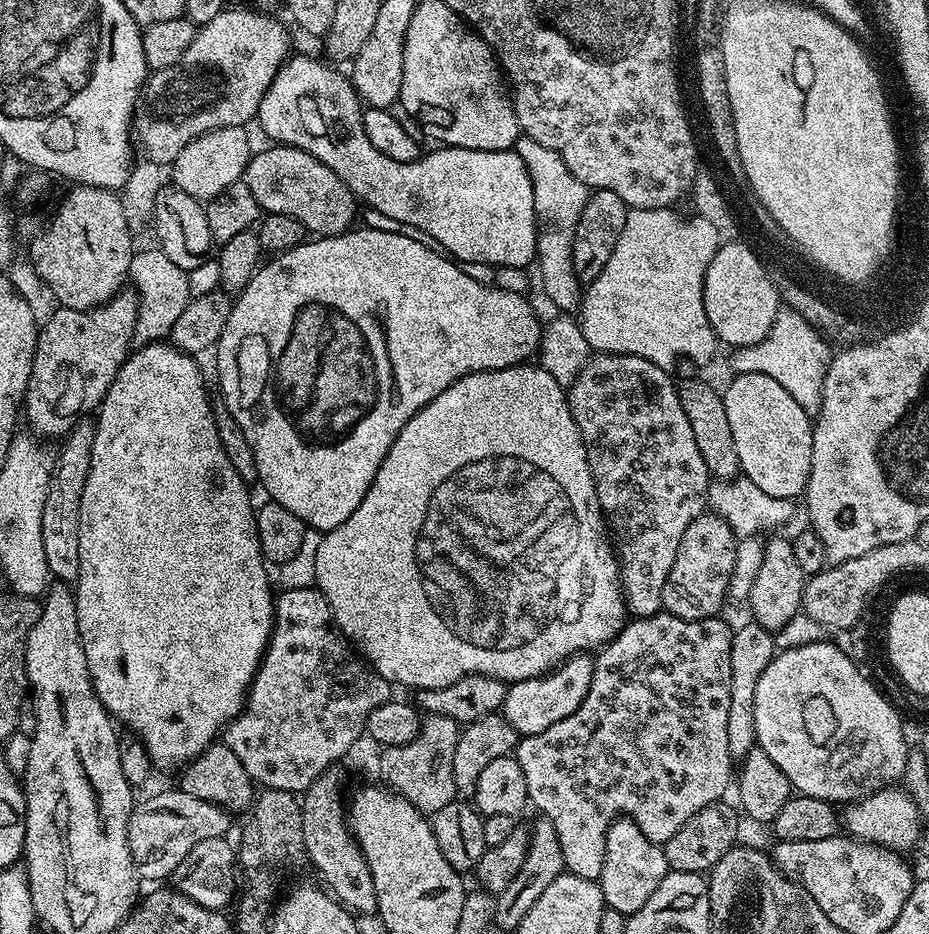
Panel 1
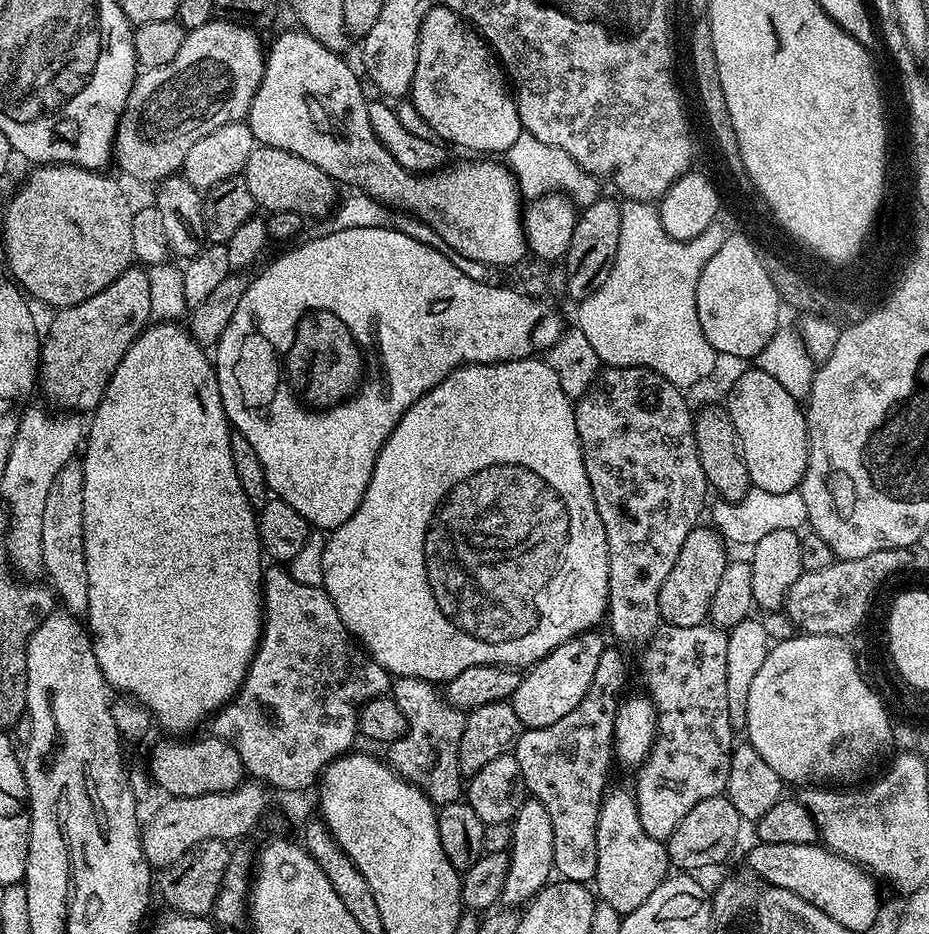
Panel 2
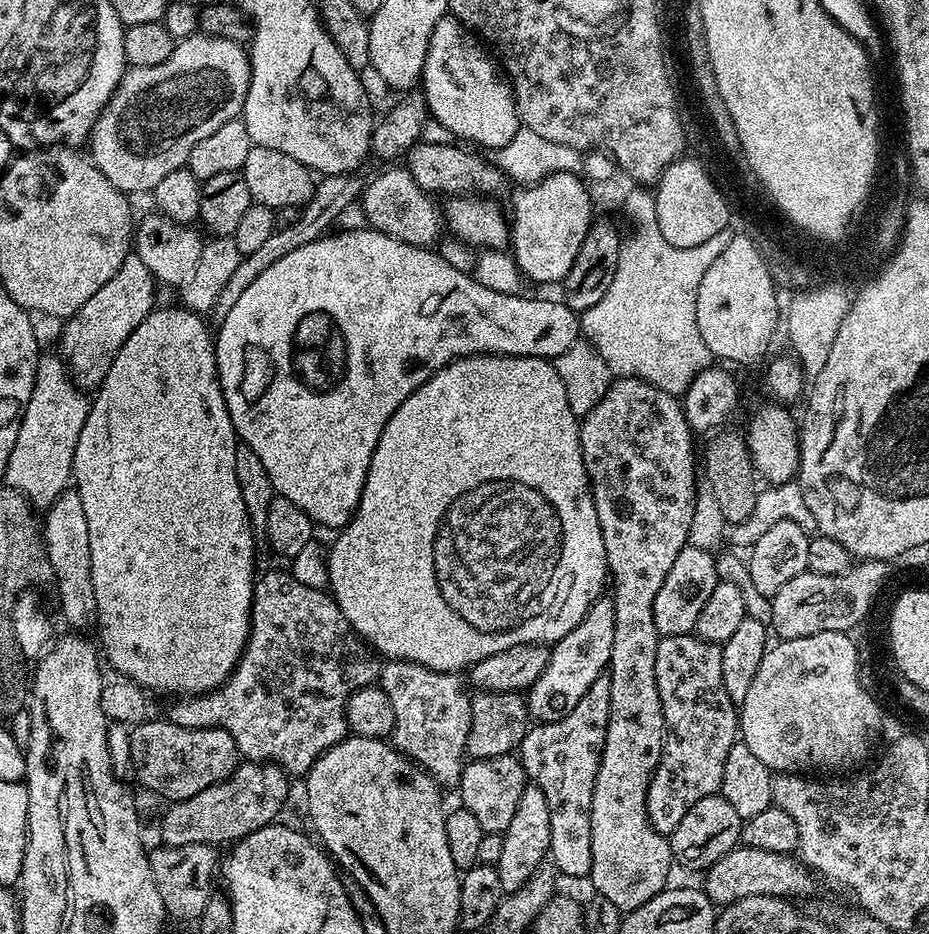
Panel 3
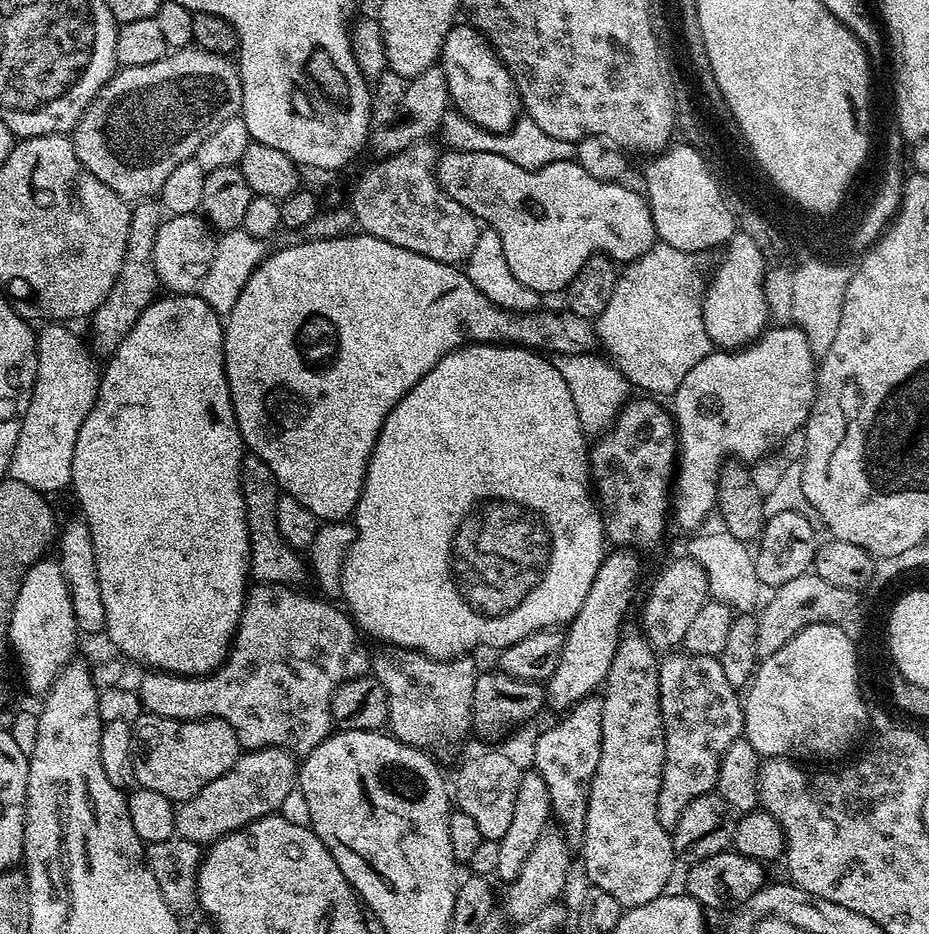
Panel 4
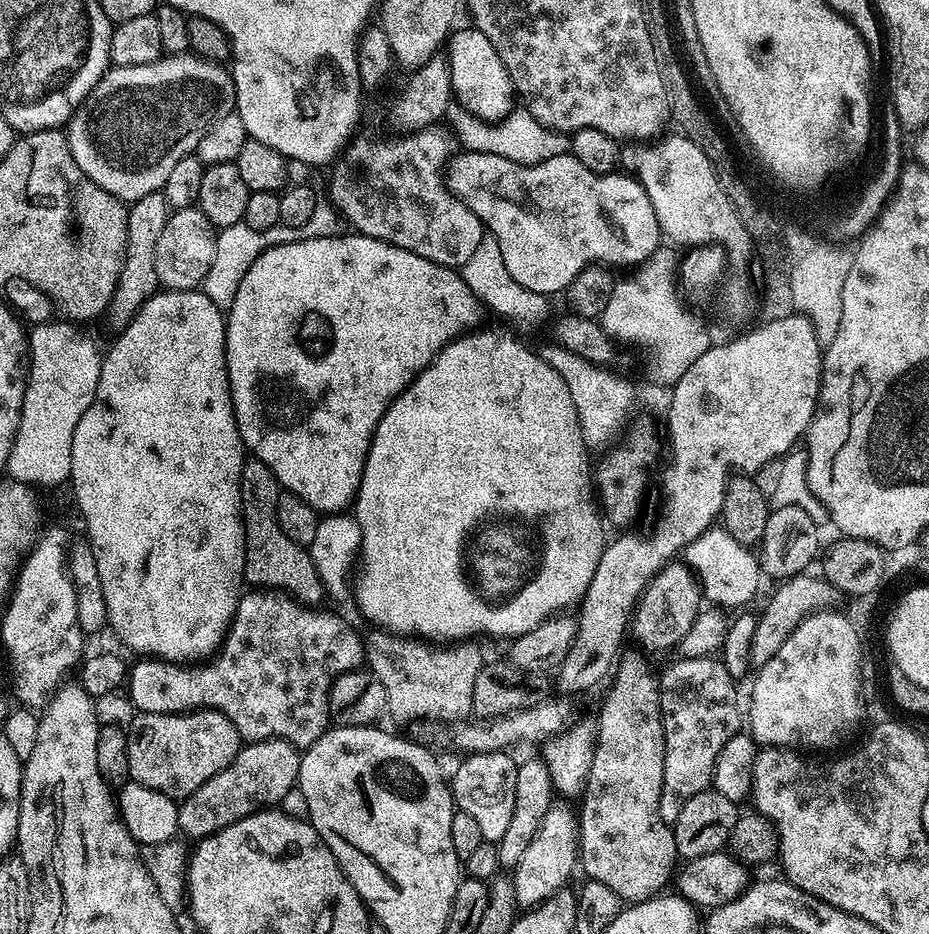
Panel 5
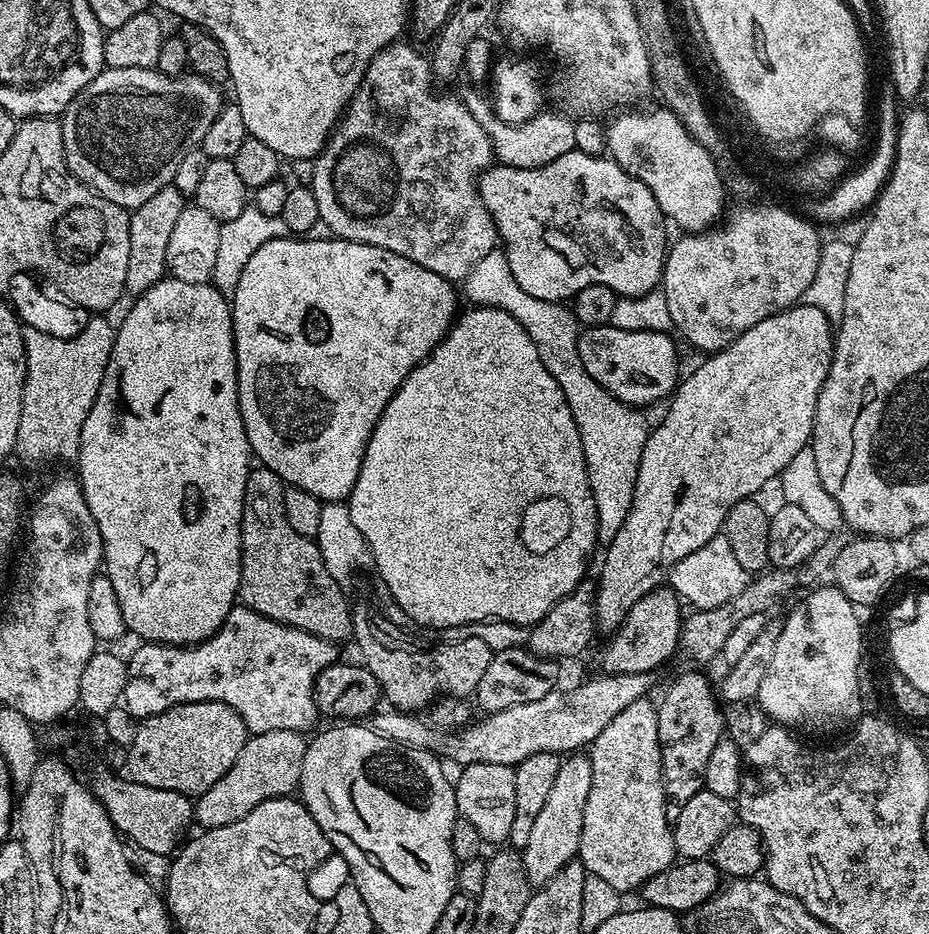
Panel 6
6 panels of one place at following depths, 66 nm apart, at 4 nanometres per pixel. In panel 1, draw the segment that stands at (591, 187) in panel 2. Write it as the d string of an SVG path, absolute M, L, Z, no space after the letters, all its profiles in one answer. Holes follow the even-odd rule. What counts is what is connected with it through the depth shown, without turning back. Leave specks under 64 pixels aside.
M521 135L514 150L520 155L530 174L534 190L534 210L536 219L541 224L536 240L536 267L538 266L542 288L547 298L557 307L557 311L575 311L581 303L582 284L573 270L572 246L575 228L582 218L590 190L582 182L578 182L578 178L570 174L566 162L562 162L562 158L554 154L554 150L546 150L542 142L534 142L529 136Z

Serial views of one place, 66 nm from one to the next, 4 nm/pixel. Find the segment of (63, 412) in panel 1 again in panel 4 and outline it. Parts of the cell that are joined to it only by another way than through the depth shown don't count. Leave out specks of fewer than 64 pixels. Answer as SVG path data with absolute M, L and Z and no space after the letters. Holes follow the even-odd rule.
M150 198L137 201L132 208L126 254L122 258L122 270L118 274L110 294L106 294L106 298L98 306L98 310L93 312L90 317L90 323L92 323L90 348L97 357L111 356L122 342L122 338L126 338L126 334L130 334L130 330L134 326L134 322L138 322L142 310L149 308L152 301L157 299L156 288L159 289L161 283L155 274L152 251L154 250L155 235L163 218L161 205Z

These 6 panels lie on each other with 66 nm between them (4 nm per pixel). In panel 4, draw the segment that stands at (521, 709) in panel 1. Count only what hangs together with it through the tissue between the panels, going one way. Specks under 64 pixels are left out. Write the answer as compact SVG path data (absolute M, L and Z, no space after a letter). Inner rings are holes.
M612 551L598 566L598 574L594 574L594 583L590 586L590 594L586 594L586 602L582 602L582 610L578 610L571 624L567 625L562 658L546 682L546 704L549 709L571 710L579 700L593 695L607 681L610 662L614 662L620 634L626 627L624 619L628 616L628 603L632 600L632 591L640 576L640 560L635 551Z

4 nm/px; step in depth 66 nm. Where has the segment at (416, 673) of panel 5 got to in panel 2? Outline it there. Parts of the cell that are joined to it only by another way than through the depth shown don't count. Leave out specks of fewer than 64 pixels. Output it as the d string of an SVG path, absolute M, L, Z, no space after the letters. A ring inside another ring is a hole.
M397 676L391 681L390 695L398 710L402 710L408 728L403 738L387 745L387 763L392 765L399 776L421 788L433 804L443 806L457 803L462 796L458 742L462 742L465 713L449 704L443 691L431 680Z

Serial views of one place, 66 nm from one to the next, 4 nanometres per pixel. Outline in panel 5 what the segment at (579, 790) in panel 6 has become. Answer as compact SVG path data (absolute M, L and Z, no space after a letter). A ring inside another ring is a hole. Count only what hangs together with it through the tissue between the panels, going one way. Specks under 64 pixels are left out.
M564 802L553 803L551 810L542 818L538 834L530 842L530 847L518 858L515 868L511 869L510 879L514 886L517 905L527 910L543 903L556 891L563 889L572 871L577 871L580 858L580 822L575 811L572 812Z

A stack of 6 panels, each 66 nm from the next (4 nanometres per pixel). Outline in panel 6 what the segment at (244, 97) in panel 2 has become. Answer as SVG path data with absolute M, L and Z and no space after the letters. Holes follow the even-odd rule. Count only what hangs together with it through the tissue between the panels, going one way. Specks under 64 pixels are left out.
M105 68L82 89L62 113L60 125L69 170L99 196L133 210L163 187L171 185L174 170L186 153L201 147L211 123L226 99L217 85L195 74L167 76L156 68Z

